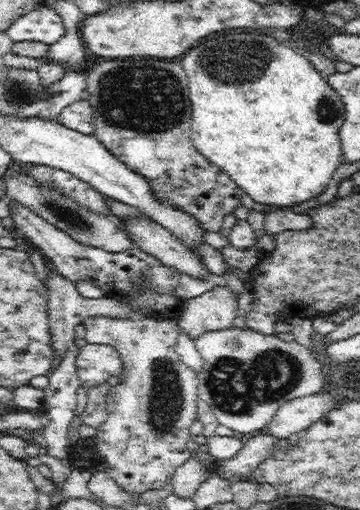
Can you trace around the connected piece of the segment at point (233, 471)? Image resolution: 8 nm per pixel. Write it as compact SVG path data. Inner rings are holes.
M266 431L257 432L244 439L242 450L234 458L225 459L219 468L219 475L227 481L248 479L249 476L263 464L269 455L277 448L279 439Z

